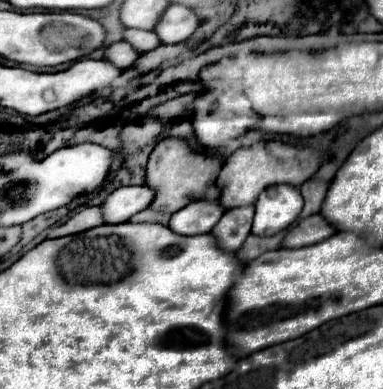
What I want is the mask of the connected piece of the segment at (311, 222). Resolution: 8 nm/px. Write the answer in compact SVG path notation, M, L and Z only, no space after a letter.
M312 215L302 219L288 231L288 235L282 239L282 247L298 249L304 245L314 245L318 241L324 241L326 237L332 237L334 233L334 227L322 215Z

